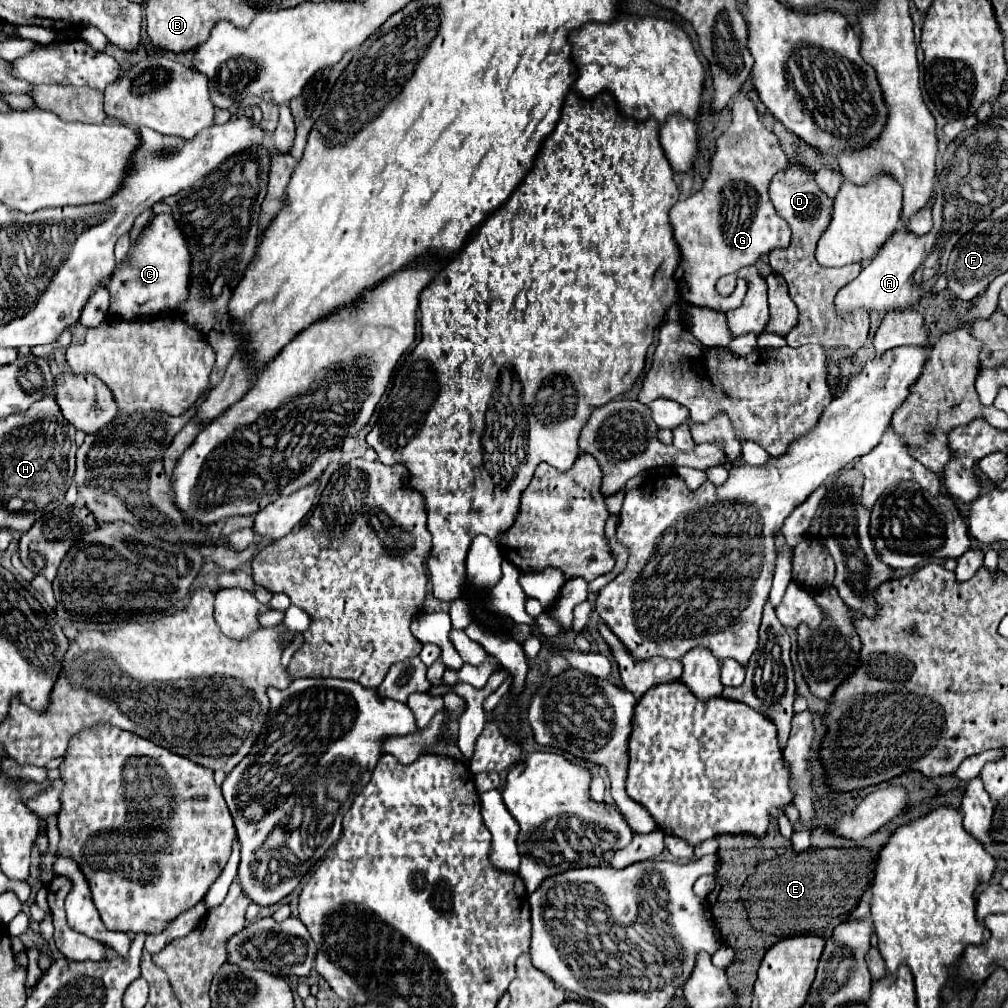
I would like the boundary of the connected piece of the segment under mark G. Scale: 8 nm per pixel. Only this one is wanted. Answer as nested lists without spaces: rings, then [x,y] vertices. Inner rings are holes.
[[[744,85],[738,91],[738,95],[734,97],[732,125],[716,141],[716,153],[712,155],[710,175],[706,177],[704,187],[698,193],[694,193],[692,197],[678,201],[670,209],[670,223],[674,227],[674,237],[682,251],[682,261],[674,274],[678,284],[678,293],[686,303],[692,303],[698,307],[708,307],[714,311],[736,309],[742,303],[744,293],[746,293],[744,281],[738,279],[736,289],[730,297],[716,295],[714,285],[720,277],[724,277],[728,273],[736,273],[742,267],[754,265],[760,259],[760,255],[770,253],[778,247],[790,245],[790,237],[792,237],[788,223],[782,217],[778,217],[778,213],[774,211],[774,207],[768,199],[768,183],[772,181],[772,177],[776,173],[788,169],[788,157],[784,155],[784,151],[778,145],[778,137],[762,125],[758,111],[756,111],[752,99],[748,97],[748,93],[750,93],[750,85]]]

